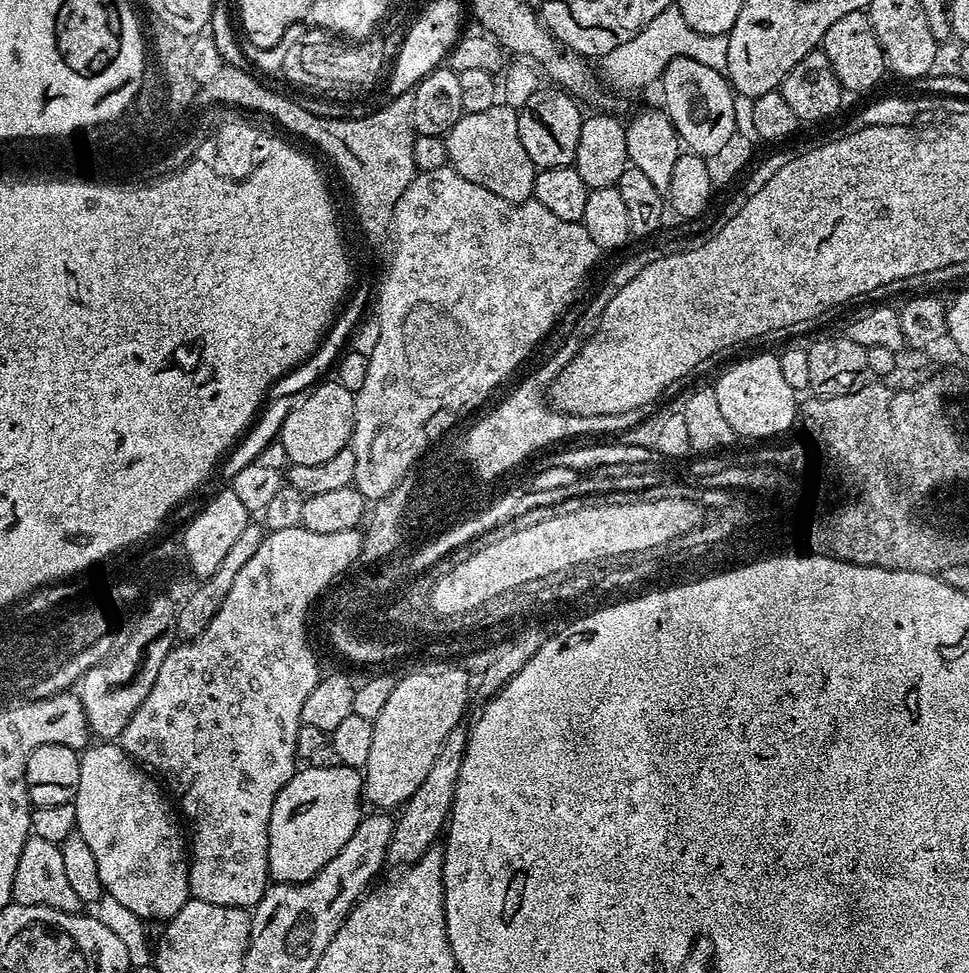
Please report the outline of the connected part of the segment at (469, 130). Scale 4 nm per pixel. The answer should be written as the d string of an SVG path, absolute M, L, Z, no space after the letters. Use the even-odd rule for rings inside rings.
M498 102L490 110L478 110L478 114L465 112L443 137L447 163L455 172L470 182L480 184L490 194L506 198L511 204L525 204L533 199L532 191L538 171L536 163L526 154L522 138L518 138L517 109L507 102Z

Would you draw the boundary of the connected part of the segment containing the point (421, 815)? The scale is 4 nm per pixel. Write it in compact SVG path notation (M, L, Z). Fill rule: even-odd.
M461 726L446 734L446 742L442 742L442 750L438 750L438 758L434 758L434 766L430 766L422 786L418 786L418 790L414 790L414 794L402 805L402 811L399 813L401 816L395 817L396 829L388 847L389 865L410 865L418 858L422 858L422 854L426 854L426 850L441 839L448 817L452 814L452 799L456 793L458 774L462 770L462 758L468 745L468 733L469 729Z

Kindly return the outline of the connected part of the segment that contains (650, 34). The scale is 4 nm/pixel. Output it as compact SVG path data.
M675 6L662 11L658 18L650 18L642 30L625 42L610 50L600 61L599 75L604 75L604 80L612 88L621 88L628 92L631 88L644 88L647 84L655 85L664 73L664 67L674 58L694 58L694 62L702 62L702 66L710 66L710 70L724 72L726 69L726 50L728 49L727 36L711 36L710 34L698 34L693 30L686 18Z

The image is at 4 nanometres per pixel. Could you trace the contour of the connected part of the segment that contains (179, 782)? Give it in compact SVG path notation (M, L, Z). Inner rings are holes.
M303 526L290 530L268 532L262 546L258 546L258 550L254 550L253 556L246 561L246 566L242 566L242 570L238 570L238 575L234 578L229 593L226 594L226 598L222 598L222 606L218 606L218 614L214 614L214 618L210 618L210 626L206 626L206 630L202 630L202 634L177 643L166 654L165 662L159 667L157 678L150 686L149 693L134 710L130 722L126 722L126 730L120 735L118 743L124 753L159 777L163 787L170 793L179 815L186 821L186 828L190 833L188 891L193 900L214 902L214 906L234 906L251 910L256 907L256 903L260 901L262 894L268 889L270 883L268 875L270 814L274 810L274 802L278 798L278 794L286 786L286 782L290 782L290 778L298 771L296 743L301 725L302 705L306 703L310 690L314 690L314 686L318 686L322 675L320 664L316 661L316 652L312 649L312 640L308 637L308 611L311 610L312 603L316 599L315 604L333 587L331 585L332 579L339 572L346 571L348 563L352 559L355 561L359 557L362 550L360 535L361 533L355 528L342 530L338 534L314 534L314 530L306 530Z

